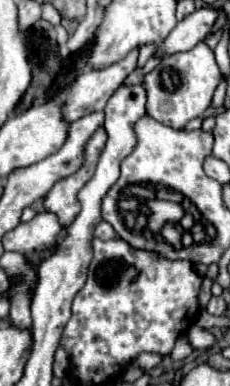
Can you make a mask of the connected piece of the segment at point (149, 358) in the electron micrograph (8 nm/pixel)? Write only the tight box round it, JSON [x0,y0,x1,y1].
[134,352,162,370]

